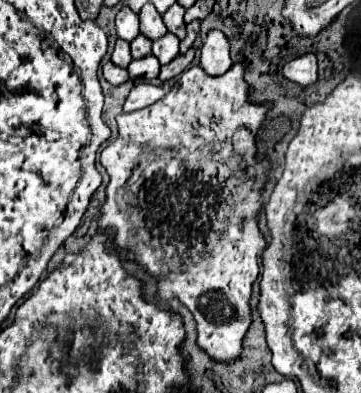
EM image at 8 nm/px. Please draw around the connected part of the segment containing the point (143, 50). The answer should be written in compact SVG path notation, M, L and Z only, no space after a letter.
M136 36L130 42L130 54L132 58L144 58L152 52L152 40L148 40L146 36Z

